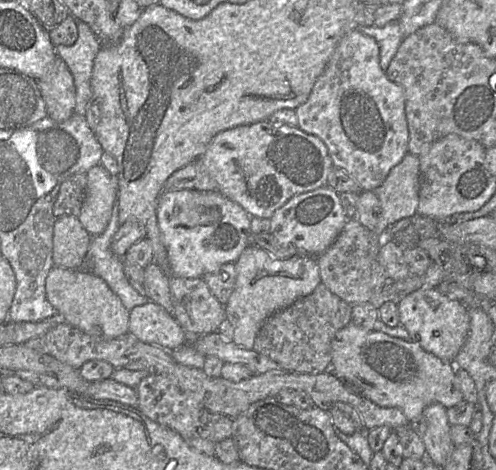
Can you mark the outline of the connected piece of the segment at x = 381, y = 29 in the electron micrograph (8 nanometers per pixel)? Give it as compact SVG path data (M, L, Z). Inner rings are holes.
M389 22L384 26L358 27L366 36L376 40L380 52L380 67L386 72L399 46L404 40L404 34L398 22Z

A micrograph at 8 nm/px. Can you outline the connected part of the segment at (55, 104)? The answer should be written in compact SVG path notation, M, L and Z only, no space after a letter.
M57 56L49 72L38 79L38 86L47 115L51 119L63 122L75 113L76 90L73 76L61 58Z

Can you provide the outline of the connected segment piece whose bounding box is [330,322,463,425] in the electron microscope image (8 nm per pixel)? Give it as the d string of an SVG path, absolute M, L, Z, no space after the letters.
M353 322L340 329L331 342L331 365L334 375L354 388L372 403L384 408L398 408L411 425L416 425L423 411L434 403L446 409L463 401L463 395L456 376L453 362L444 361L426 352L415 342L406 342L385 333L365 330Z

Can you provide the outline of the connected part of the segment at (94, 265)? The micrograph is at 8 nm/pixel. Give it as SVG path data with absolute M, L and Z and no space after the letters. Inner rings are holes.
M118 197L116 198L112 216L105 230L92 238L84 260L84 271L88 271L103 279L110 289L119 297L124 307L130 311L134 307L148 302L146 296L140 295L128 282L122 258L111 250L111 240L118 231Z

